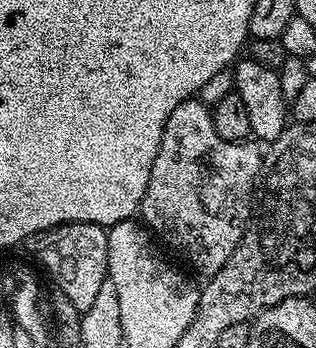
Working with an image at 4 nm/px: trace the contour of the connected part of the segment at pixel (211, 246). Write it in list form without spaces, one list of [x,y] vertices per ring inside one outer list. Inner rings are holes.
[[[199,98],[182,102],[178,106],[178,110],[174,110],[174,114],[170,114],[166,118],[162,142],[158,146],[158,154],[154,158],[154,166],[150,166],[150,182],[146,186],[144,196],[140,200],[138,216],[157,237],[160,235],[194,271],[201,272],[204,278],[211,278],[215,272],[222,270],[222,266],[226,266],[230,254],[234,254],[238,242],[243,238],[244,232],[248,228],[248,221],[251,220],[254,215],[254,197],[257,195],[258,181],[262,176],[262,152],[260,156],[260,152],[255,146],[257,147],[257,145],[252,142],[230,142],[229,140],[222,139],[218,134],[218,130],[214,130],[211,107]]]

